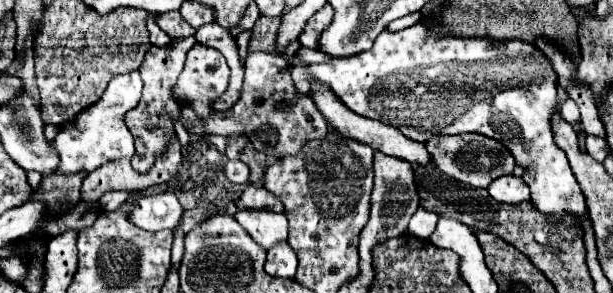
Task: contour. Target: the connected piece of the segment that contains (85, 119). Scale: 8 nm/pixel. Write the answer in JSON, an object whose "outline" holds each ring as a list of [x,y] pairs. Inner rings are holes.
{"outline":[[[129,72],[123,76],[115,76],[107,90],[103,92],[103,96],[91,104],[89,108],[85,108],[83,112],[79,112],[79,116],[75,116],[75,124],[65,124],[65,128],[57,134],[53,148],[61,158],[61,166],[59,166],[59,174],[75,174],[75,172],[93,172],[95,168],[99,168],[105,162],[111,160],[121,160],[121,158],[131,158],[135,148],[133,148],[133,136],[129,132],[129,128],[125,126],[125,112],[135,108],[139,98],[141,98],[141,88],[143,88],[143,80],[139,76],[139,72]]]}

